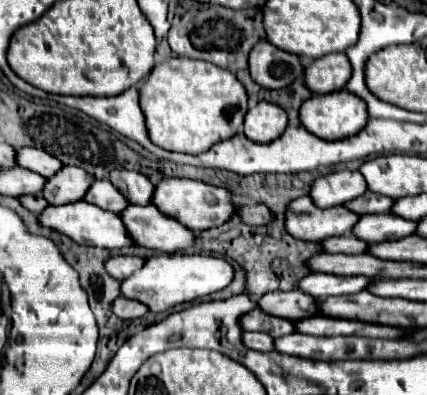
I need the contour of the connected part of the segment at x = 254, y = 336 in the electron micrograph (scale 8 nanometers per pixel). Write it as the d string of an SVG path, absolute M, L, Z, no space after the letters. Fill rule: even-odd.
M246 332L244 334L244 342L248 348L256 348L256 350L262 350L262 352L268 352L268 350L274 350L274 338L266 332Z

